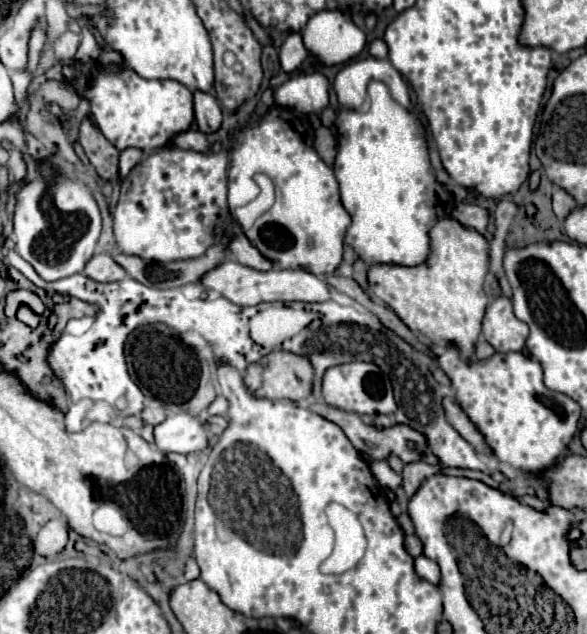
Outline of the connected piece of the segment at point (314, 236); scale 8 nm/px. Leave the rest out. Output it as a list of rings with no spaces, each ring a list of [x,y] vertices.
[[[272,108],[266,118],[234,134],[228,168],[230,210],[248,204],[254,194],[260,192],[254,174],[266,174],[274,182],[276,202],[248,232],[244,232],[246,238],[274,264],[274,268],[300,268],[316,276],[332,274],[342,264],[344,234],[350,226],[350,214],[340,202],[338,180],[334,184],[332,168],[316,156],[312,144],[304,142],[286,110]]]

